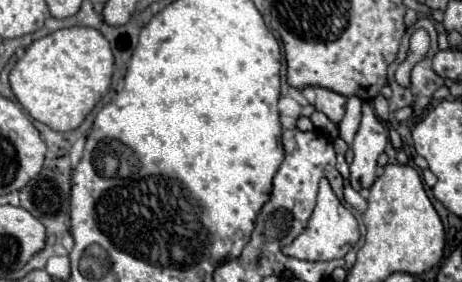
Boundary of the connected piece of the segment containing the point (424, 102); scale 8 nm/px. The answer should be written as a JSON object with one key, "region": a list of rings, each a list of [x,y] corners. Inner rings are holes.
{"region":[[[419,17],[417,23],[413,27],[407,29],[403,41],[401,41],[401,49],[399,49],[399,55],[395,59],[395,63],[389,67],[387,75],[389,75],[389,85],[393,89],[393,97],[389,99],[389,109],[391,111],[397,111],[401,107],[411,107],[413,109],[413,115],[421,115],[429,105],[431,105],[431,99],[433,99],[433,93],[437,91],[437,87],[441,87],[445,81],[443,77],[439,77],[432,69],[433,55],[437,53],[437,31],[435,31],[435,25],[431,19],[427,17]],[[415,29],[427,29],[429,35],[431,35],[431,49],[427,53],[427,57],[423,61],[419,61],[413,71],[411,71],[411,85],[409,87],[401,87],[397,85],[395,81],[395,69],[399,67],[399,63],[405,61],[407,57],[407,49],[409,49],[409,37]]]}

